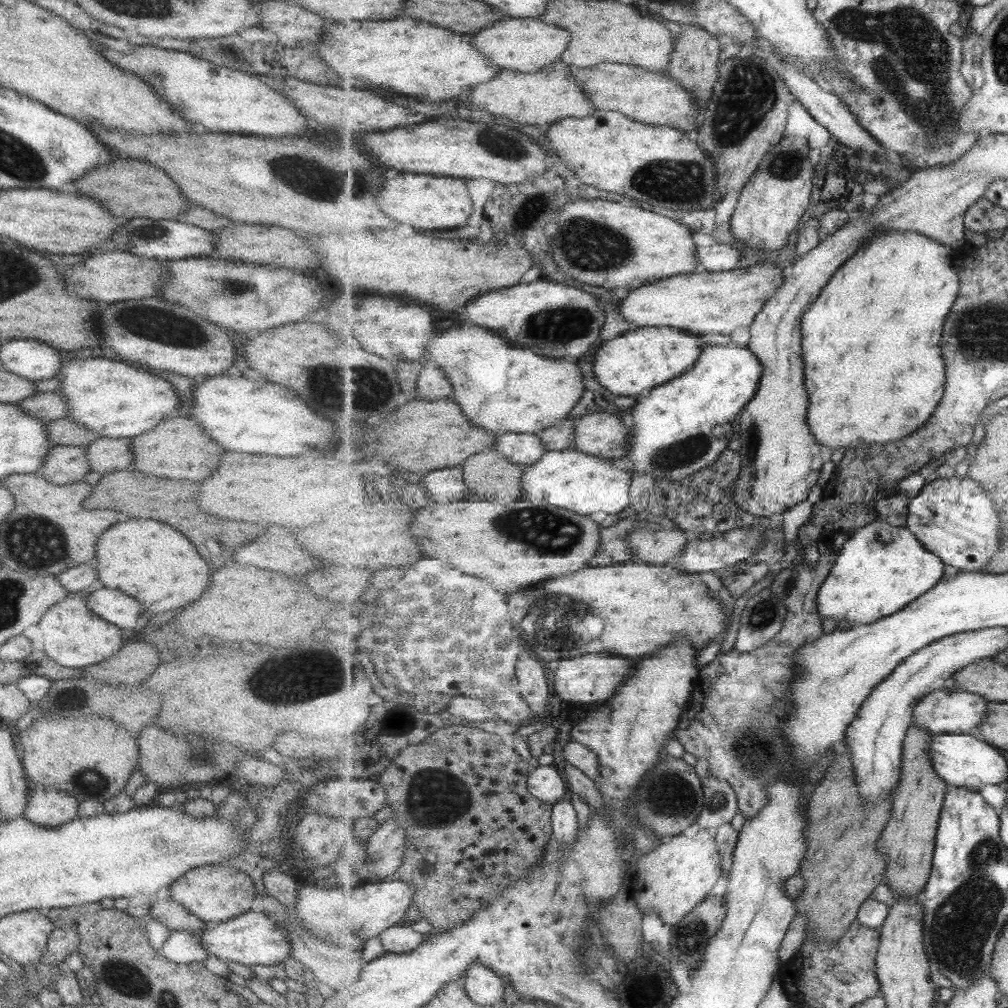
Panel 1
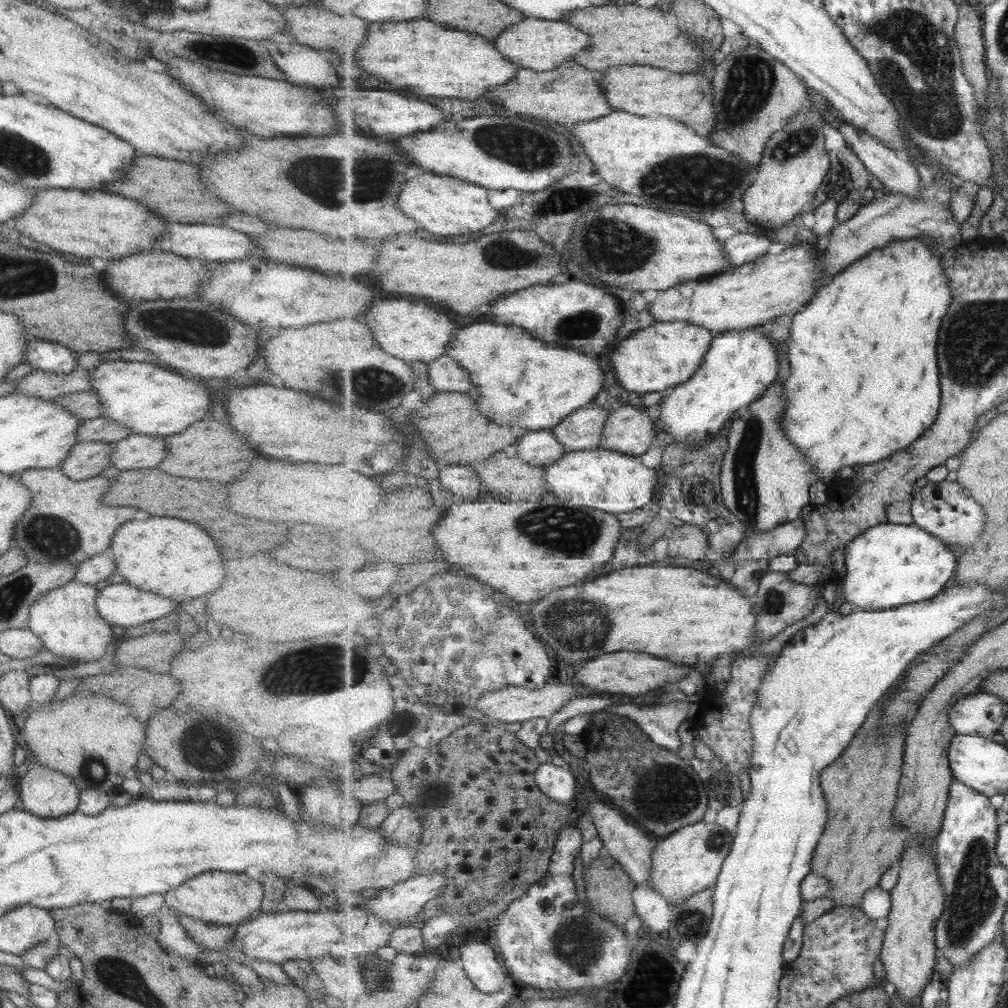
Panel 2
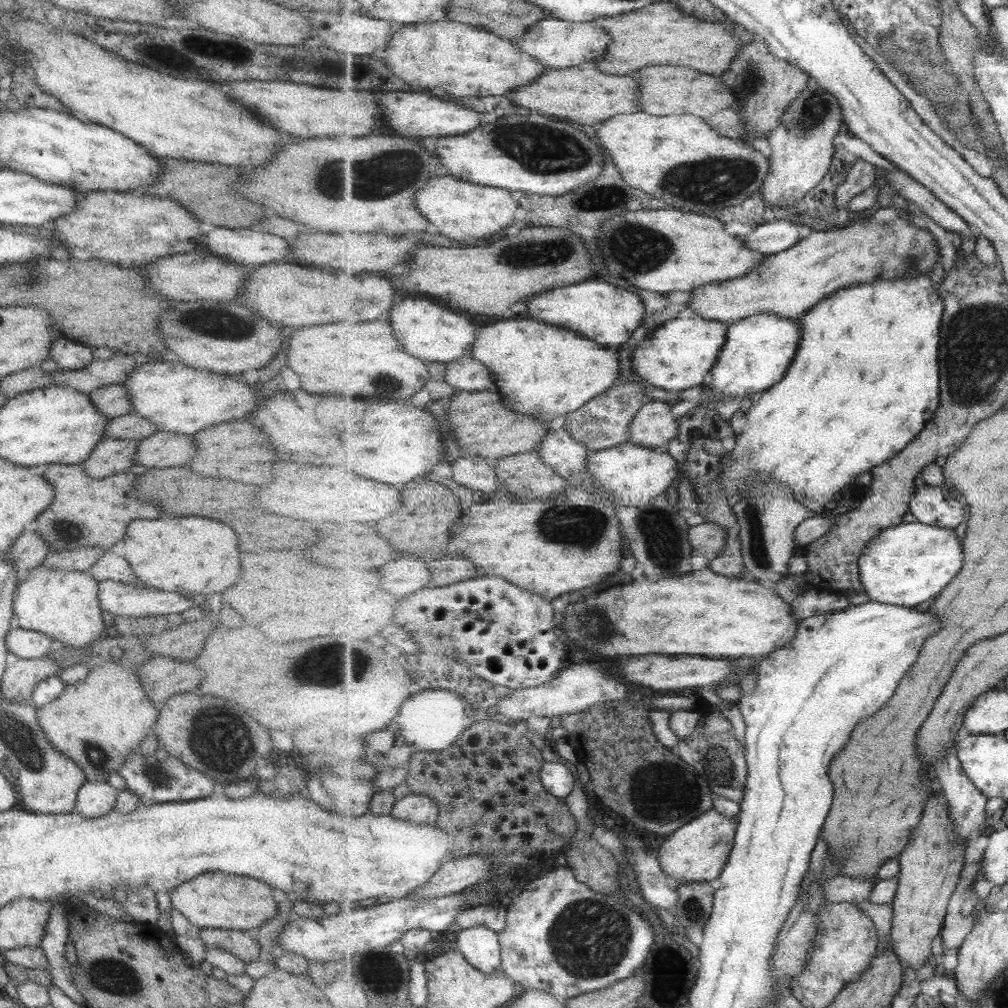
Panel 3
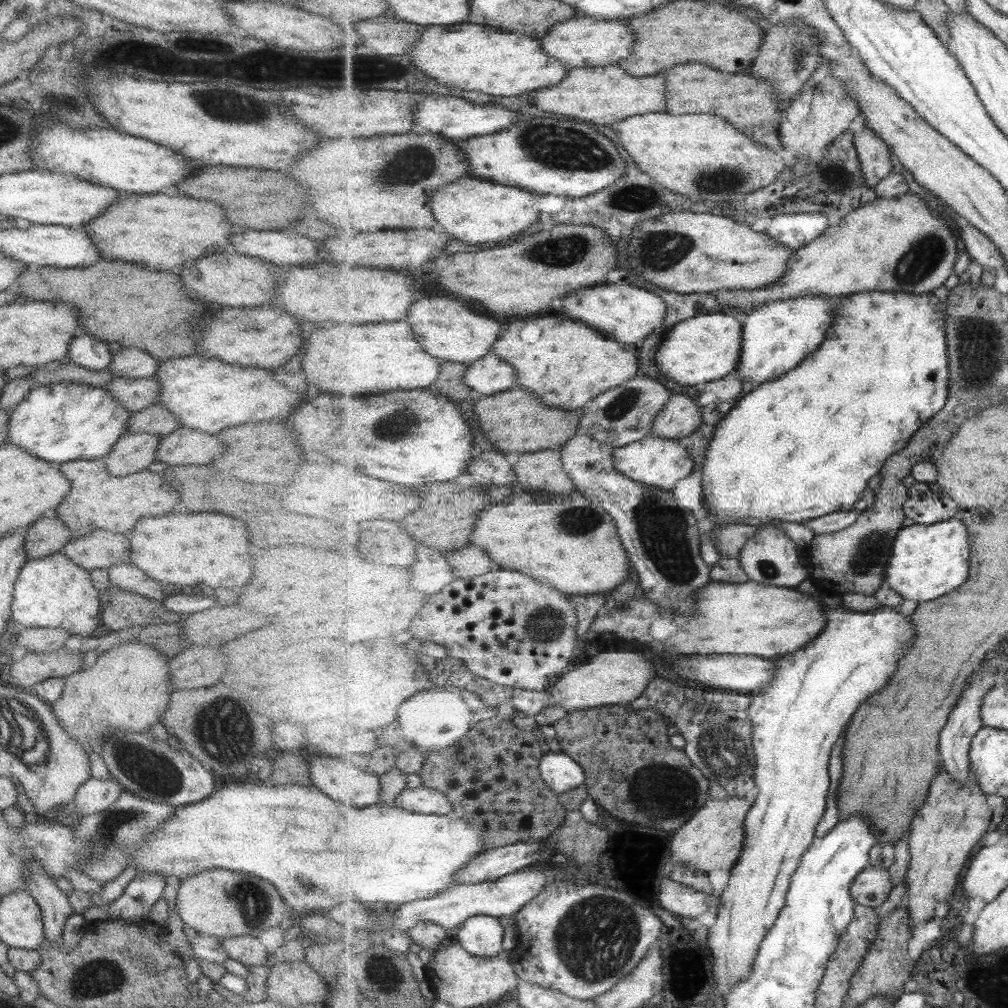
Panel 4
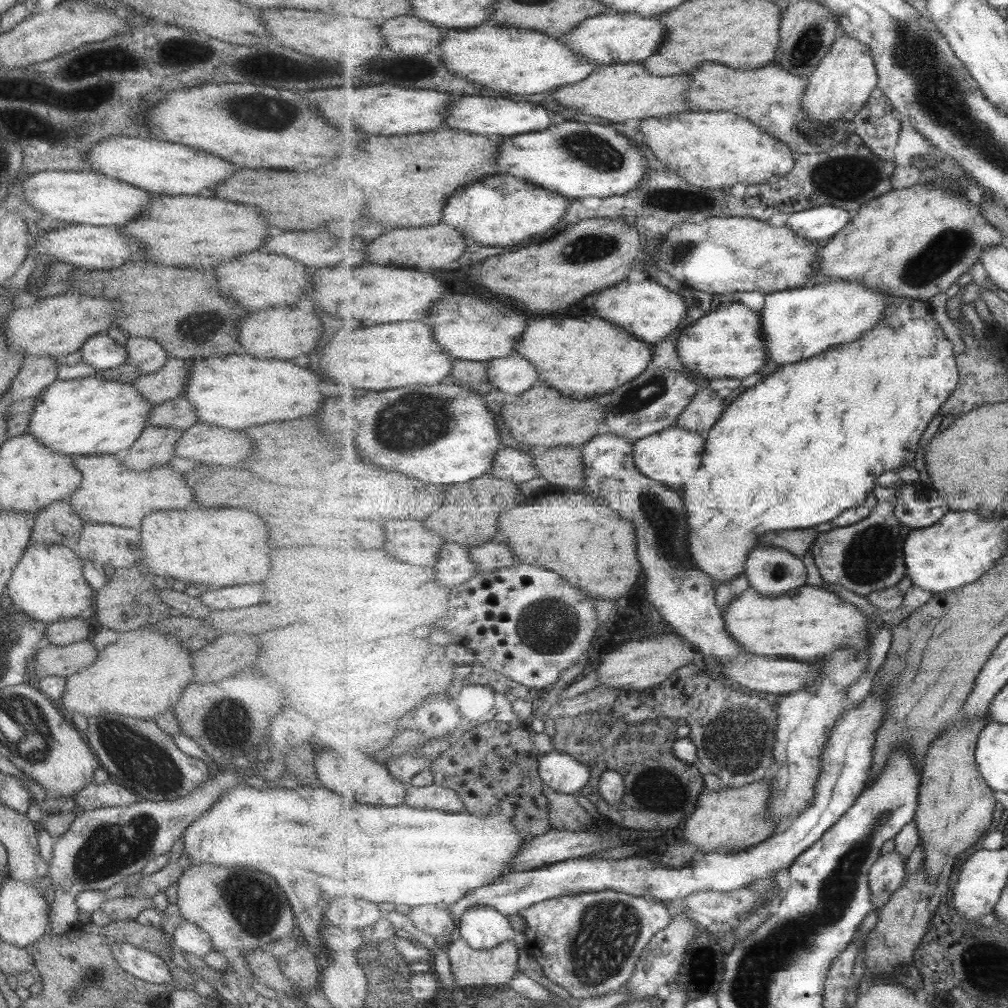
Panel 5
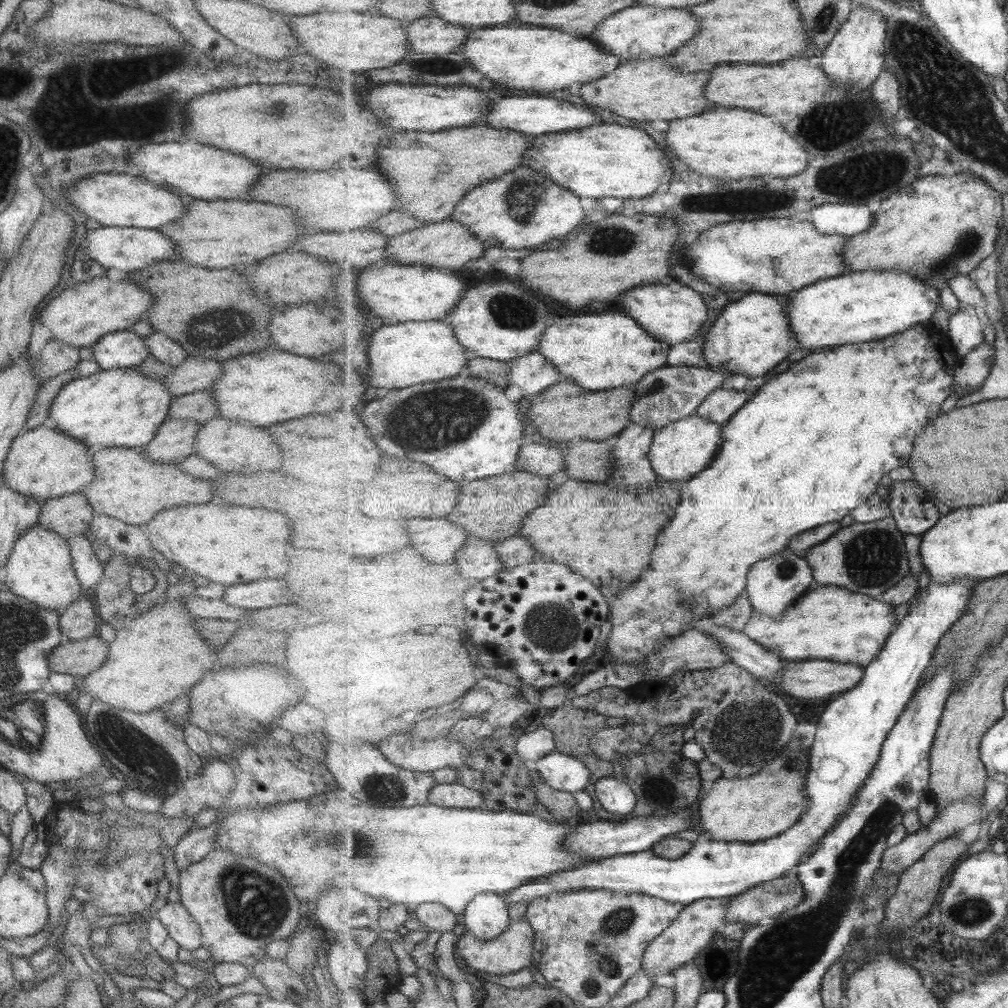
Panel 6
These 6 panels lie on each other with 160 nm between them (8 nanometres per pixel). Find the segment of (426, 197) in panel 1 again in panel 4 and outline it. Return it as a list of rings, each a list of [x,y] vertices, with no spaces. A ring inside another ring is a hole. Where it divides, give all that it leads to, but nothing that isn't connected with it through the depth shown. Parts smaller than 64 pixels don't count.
[[[473,176],[461,177],[459,182],[441,186],[432,202],[435,218],[449,228],[449,232],[467,242],[467,244],[485,244],[485,242],[510,242],[523,236],[523,230],[529,226],[538,227],[539,213],[533,209],[534,193],[515,186],[495,184]]]

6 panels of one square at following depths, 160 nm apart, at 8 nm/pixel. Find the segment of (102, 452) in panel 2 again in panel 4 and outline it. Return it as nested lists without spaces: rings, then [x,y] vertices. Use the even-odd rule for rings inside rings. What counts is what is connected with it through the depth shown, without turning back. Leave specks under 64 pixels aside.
[[[123,432],[99,461],[107,474],[115,477],[142,471],[155,461],[156,448],[161,437],[162,435],[146,432],[137,434]]]

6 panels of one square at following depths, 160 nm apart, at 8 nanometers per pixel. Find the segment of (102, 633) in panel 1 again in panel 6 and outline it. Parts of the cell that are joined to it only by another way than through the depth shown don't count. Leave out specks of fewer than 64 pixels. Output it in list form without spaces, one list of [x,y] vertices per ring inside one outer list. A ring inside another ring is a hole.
[[[38,524],[30,526],[19,535],[8,554],[4,583],[9,591],[45,610],[64,611],[72,602],[82,596],[83,590],[72,567],[67,541],[52,530],[45,530]]]

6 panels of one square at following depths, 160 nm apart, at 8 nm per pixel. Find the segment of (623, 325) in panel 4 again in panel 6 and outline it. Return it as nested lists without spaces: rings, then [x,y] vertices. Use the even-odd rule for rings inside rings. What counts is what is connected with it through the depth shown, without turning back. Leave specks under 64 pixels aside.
[[[673,282],[669,286],[641,286],[623,293],[623,312],[631,315],[643,330],[650,332],[659,342],[671,347],[695,338],[707,320],[709,309],[701,294],[684,283]]]

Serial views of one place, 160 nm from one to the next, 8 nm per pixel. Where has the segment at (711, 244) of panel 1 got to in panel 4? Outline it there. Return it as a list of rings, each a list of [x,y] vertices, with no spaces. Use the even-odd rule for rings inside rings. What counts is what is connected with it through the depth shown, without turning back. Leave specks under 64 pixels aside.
[[[781,214],[765,230],[775,242],[799,250],[818,239],[831,225],[825,214]]]

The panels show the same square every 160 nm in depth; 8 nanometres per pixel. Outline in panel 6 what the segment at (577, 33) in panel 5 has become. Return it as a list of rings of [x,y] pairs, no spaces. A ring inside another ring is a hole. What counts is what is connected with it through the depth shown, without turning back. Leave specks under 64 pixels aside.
[[[635,4],[607,17],[601,26],[587,37],[597,42],[607,53],[628,62],[674,55],[699,33],[700,20],[687,7],[669,9]]]

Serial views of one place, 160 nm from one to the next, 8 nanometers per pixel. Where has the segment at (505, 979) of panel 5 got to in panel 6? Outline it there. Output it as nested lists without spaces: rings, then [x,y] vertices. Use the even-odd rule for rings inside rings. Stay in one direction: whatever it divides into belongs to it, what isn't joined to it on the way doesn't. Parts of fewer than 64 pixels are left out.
[[[527,918],[512,921],[501,936],[487,942],[465,931],[456,944],[457,959],[474,972],[481,970],[487,974],[510,975],[532,966],[535,937],[535,931]]]

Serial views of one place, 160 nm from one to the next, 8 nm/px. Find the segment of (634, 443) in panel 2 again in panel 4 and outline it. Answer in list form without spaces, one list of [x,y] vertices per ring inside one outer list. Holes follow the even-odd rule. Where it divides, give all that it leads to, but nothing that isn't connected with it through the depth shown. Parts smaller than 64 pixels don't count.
[[[674,393],[669,404],[665,404],[665,409],[661,409],[652,422],[652,434],[659,438],[685,438],[700,427],[702,409],[697,399]]]

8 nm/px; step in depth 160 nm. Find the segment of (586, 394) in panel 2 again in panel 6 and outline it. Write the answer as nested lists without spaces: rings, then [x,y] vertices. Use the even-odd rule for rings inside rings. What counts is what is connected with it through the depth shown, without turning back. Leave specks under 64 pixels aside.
[[[625,312],[563,318],[546,332],[537,350],[551,360],[563,378],[566,376],[594,392],[634,386],[652,370],[667,366],[669,346],[643,330]]]

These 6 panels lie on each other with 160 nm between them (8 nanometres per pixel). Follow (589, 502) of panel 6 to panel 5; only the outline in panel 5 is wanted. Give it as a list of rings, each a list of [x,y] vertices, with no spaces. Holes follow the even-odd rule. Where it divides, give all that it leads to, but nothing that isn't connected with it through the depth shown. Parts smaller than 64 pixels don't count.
[[[586,489],[553,491],[553,504],[547,500],[541,504],[523,504],[504,510],[498,518],[498,532],[504,536],[503,544],[511,547],[521,563],[561,574],[573,586],[586,590],[590,598],[615,601],[633,588],[632,584],[643,572],[637,558],[635,527],[621,516]]]

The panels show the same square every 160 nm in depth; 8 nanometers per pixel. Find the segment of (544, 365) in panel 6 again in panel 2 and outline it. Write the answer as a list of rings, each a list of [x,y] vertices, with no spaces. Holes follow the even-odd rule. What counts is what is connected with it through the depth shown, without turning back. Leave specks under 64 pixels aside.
[[[449,355],[431,361],[429,376],[431,384],[438,392],[460,392],[472,394],[474,384],[470,374]]]

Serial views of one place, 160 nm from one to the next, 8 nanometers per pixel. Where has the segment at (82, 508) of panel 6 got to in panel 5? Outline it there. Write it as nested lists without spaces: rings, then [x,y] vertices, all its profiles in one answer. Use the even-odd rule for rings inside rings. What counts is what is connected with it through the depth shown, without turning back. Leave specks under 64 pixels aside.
[[[67,499],[48,504],[35,514],[30,542],[62,545],[74,550],[84,523],[68,505]]]

